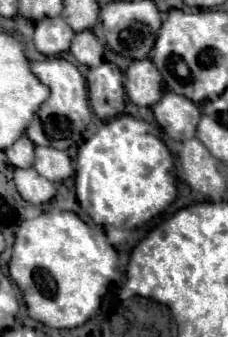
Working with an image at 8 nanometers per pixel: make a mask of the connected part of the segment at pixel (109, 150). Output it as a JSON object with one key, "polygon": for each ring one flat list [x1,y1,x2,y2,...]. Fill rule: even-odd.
{"polygon":[[120,115,102,126,97,118,94,122,94,130,85,133,75,160,78,203,98,225,134,229,160,215,176,199,172,155,156,135,148,133,148,123,132,115]]}

